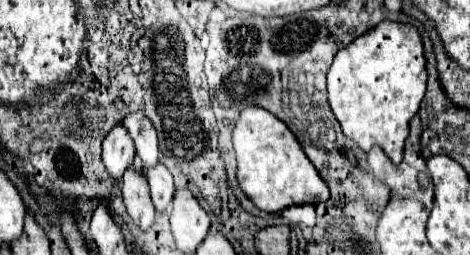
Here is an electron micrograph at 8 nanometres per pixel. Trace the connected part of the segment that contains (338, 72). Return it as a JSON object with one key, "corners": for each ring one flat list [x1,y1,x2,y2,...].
{"corners":[[383,20,337,52,329,74,329,106,343,132,365,152,379,144,399,164,409,136,409,122,419,112,427,86,423,42,415,26]]}

